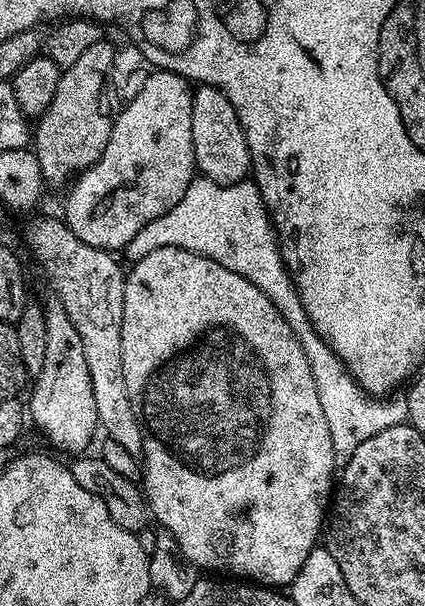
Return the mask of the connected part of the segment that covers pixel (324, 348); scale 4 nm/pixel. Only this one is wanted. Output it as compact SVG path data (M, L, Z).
M202 176L192 178L189 188L185 188L185 196L181 196L165 216L149 220L149 224L129 240L125 254L131 257L132 263L137 263L149 256L149 252L170 246L200 254L221 264L221 268L229 268L229 272L237 272L237 276L245 276L249 284L261 288L261 292L273 300L273 308L281 312L285 324L293 328L295 338L301 348L305 348L305 360L309 360L309 372L313 372L313 384L317 384L317 396L321 399L329 437L333 440L336 467L343 467L349 456L353 456L357 444L365 444L369 436L377 436L377 432L385 432L385 428L401 426L408 421L406 397L376 396L361 389L328 342L313 328L299 299L295 279L283 263L271 215L254 181L244 180L226 186Z

